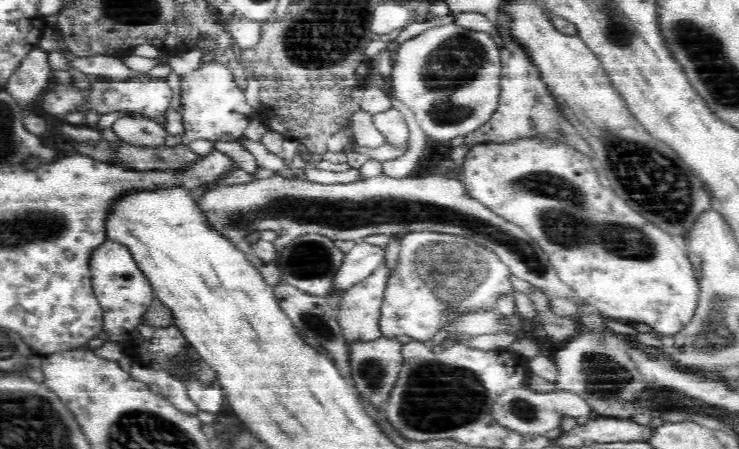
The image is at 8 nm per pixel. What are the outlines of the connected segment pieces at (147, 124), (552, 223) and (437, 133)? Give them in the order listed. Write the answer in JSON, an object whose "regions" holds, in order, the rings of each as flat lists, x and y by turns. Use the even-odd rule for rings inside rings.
{"regions":[[[132,114,116,116,111,128,120,140,127,140,140,146,163,144,168,135,165,127,158,121]],[[522,139,521,142,512,144,481,144,476,147,470,147,463,164,463,179,460,180,472,196,476,196,486,206,493,209,500,216,506,217,506,220,513,220,520,224,530,236,542,247,549,256,550,262,560,277,560,281,569,287,578,300,594,305,596,311,605,319,615,319,626,322,643,322,652,327,653,332,658,335,674,337,688,327,698,312,700,304,700,279,694,271,693,263,689,260,686,253,678,247,677,239,674,240,668,233,662,232,660,228,650,224,638,212,631,209,610,187,603,187,598,181,596,165,588,155,580,153,570,145,558,143,538,142,538,139]],[[453,21,451,24,442,24,442,26,434,26,401,44,401,47,397,50,395,64,393,65,393,71,391,72,391,88,393,89,393,92,395,92,395,97,406,103,406,105,409,106,409,109,413,110,413,113,416,114,416,122,420,124,420,128,426,132,428,138,442,142,442,140,452,140,452,138,458,138,458,136,469,135,470,132,478,130,478,128,492,116,496,106,498,106,500,92,500,83,498,80,498,48,499,42,491,32,484,32,483,30,476,28,468,28,465,25,457,24,457,21]]]}

